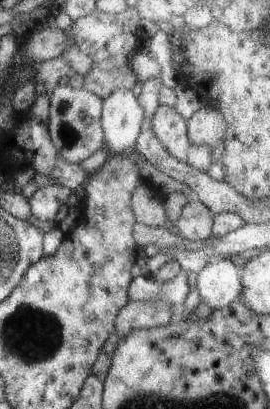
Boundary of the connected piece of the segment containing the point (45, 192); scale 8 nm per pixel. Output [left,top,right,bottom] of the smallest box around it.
[31,183,71,224]

